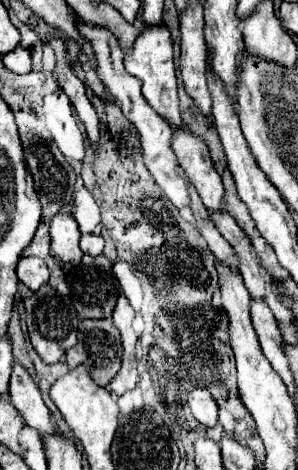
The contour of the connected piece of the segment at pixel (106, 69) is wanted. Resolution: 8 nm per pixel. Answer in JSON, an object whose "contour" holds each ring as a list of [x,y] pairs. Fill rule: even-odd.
{"contour":[[[75,16],[75,28],[77,32],[91,44],[93,50],[93,60],[95,60],[95,70],[99,80],[107,86],[107,90],[111,92],[111,96],[115,98],[115,102],[119,104],[123,116],[137,128],[139,132],[139,140],[141,140],[141,150],[143,150],[143,162],[147,166],[147,170],[151,172],[151,176],[155,178],[155,182],[163,188],[163,192],[169,196],[169,200],[177,206],[177,208],[189,208],[189,194],[187,194],[187,184],[181,176],[177,176],[175,172],[175,154],[171,152],[171,126],[147,104],[147,100],[143,100],[141,94],[141,84],[135,76],[131,76],[125,66],[123,66],[123,52],[119,50],[119,42],[117,38],[111,34],[109,28],[97,26],[97,24],[89,24],[85,20],[81,20],[79,16]]]}

